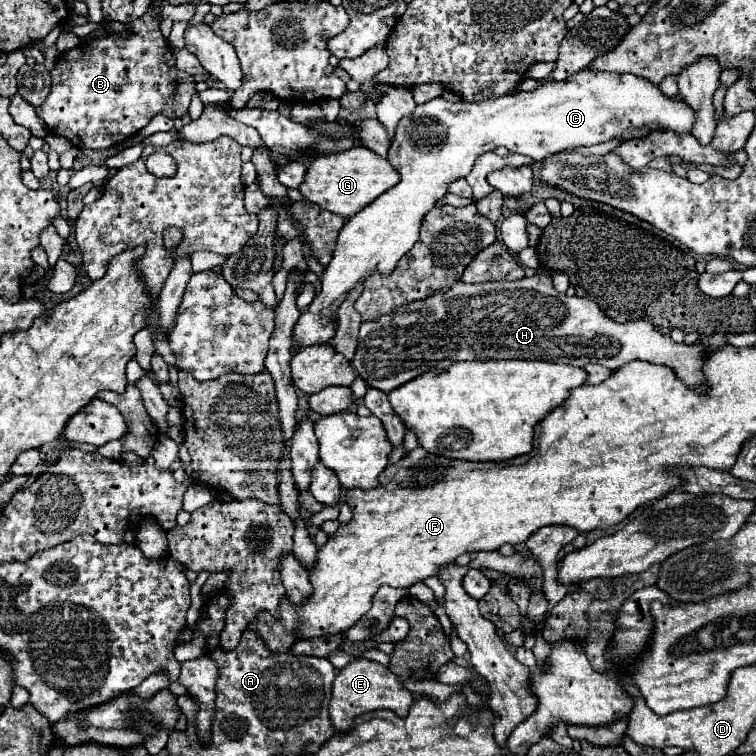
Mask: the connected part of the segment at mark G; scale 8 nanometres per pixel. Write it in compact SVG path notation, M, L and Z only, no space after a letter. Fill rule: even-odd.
M353 146L347 152L315 158L309 164L305 182L301 184L299 192L305 196L305 200L315 202L323 210L329 210L343 218L351 218L363 206L371 204L377 196L381 196L385 190L393 188L399 180L401 180L399 172L389 164L387 158L371 152L365 146Z

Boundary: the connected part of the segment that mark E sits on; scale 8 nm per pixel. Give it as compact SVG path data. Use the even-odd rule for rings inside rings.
M353 660L349 666L339 670L333 682L333 698L329 702L329 714L335 730L349 732L355 726L355 718L375 712L375 710L391 710L399 716L405 716L413 704L411 692L403 686L403 682L385 666L371 660Z

